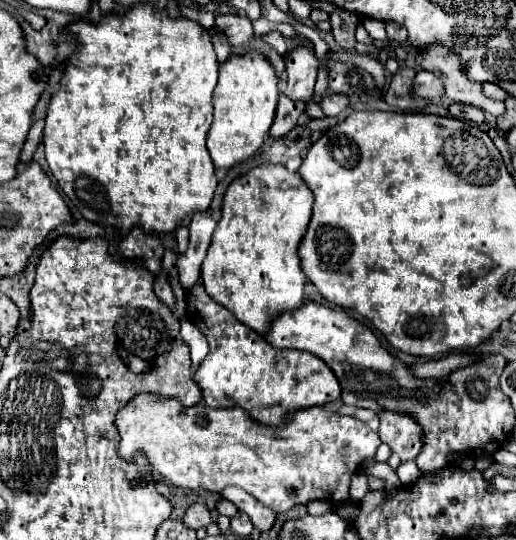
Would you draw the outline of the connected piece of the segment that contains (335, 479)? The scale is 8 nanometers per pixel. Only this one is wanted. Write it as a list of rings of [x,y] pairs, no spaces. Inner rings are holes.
[[[139,394],[117,416],[117,432],[123,438],[119,442],[119,454],[125,460],[133,460],[137,454],[145,454],[149,464],[173,486],[195,492],[221,492],[225,486],[239,486],[261,504],[273,508],[277,514],[287,512],[295,504],[307,504],[309,500],[329,498],[331,504],[345,502],[349,496],[349,482],[353,472],[359,470],[363,460],[375,458],[381,444],[379,436],[361,420],[353,416],[341,416],[325,406],[313,406],[295,410],[281,426],[265,426],[255,422],[247,410],[235,408],[209,408],[203,404],[185,408],[179,400]]]

